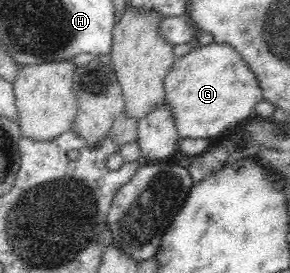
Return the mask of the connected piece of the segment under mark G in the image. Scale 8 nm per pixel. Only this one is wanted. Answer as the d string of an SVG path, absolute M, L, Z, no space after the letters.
M215 41L206 45L194 44L189 53L172 64L163 81L168 105L171 105L180 138L210 139L224 136L254 116L254 105L263 93L254 73L240 53L227 43Z

